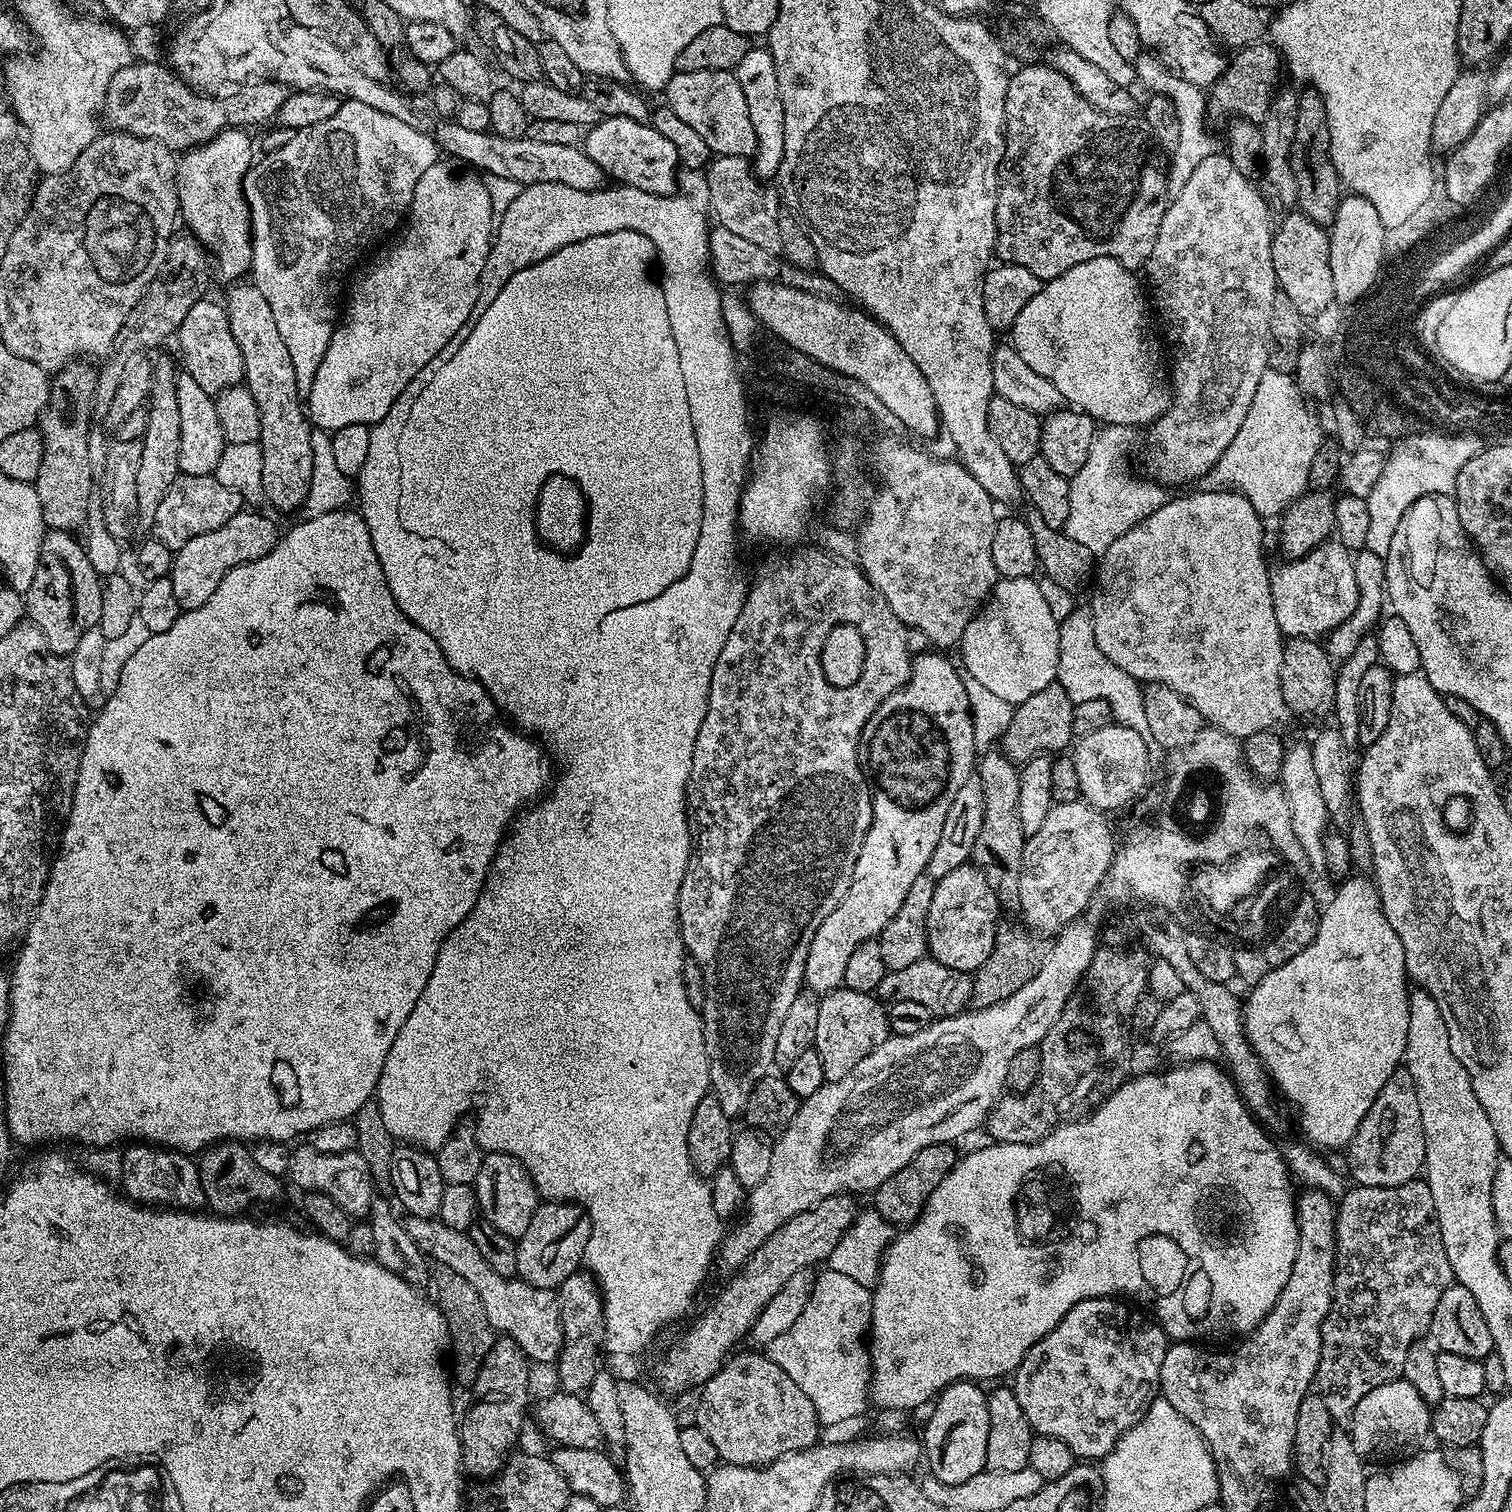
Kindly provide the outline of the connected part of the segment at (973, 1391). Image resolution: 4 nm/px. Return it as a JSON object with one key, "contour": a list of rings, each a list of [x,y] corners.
{"contour":[[[960,1380],[944,1388],[931,1405],[932,1417],[922,1435],[922,1452],[931,1475],[938,1482],[957,1484],[974,1478],[974,1474],[985,1471],[986,1442],[990,1434],[990,1410],[985,1389],[979,1383]]]}

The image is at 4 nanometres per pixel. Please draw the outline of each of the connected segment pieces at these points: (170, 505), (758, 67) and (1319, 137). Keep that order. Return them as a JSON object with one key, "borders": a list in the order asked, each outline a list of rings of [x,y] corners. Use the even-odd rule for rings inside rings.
{"borders":[[[[185,476],[176,477],[174,486],[166,490],[166,498],[154,510],[154,522],[150,532],[158,542],[162,542],[170,549],[186,546],[190,538],[198,538],[198,534],[210,534],[210,530],[218,530],[218,526],[230,522],[234,514],[242,511],[240,495],[230,486],[222,486],[222,482],[211,476]]],[[[752,46],[734,71],[738,86],[742,86],[742,94],[746,97],[746,106],[750,106],[750,123],[754,125],[756,150],[751,157],[752,167],[761,180],[768,182],[780,168],[784,153],[784,115],[782,94],[778,94],[778,70],[774,70],[774,58],[768,53],[767,47]]],[[[1315,90],[1300,92],[1296,98],[1294,142],[1290,142],[1290,170],[1294,172],[1295,207],[1310,222],[1331,226],[1342,195],[1342,181],[1330,154],[1330,130],[1326,106]]]]}

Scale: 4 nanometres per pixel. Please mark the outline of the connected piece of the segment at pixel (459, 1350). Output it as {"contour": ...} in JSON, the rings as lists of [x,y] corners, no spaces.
{"contour":[[[439,1267],[435,1271],[432,1286],[436,1288],[437,1307],[447,1323],[451,1375],[458,1386],[460,1384],[465,1388],[470,1388],[476,1383],[478,1370],[486,1354],[495,1344],[496,1331],[490,1326],[486,1310],[483,1309],[482,1298],[462,1275],[456,1274],[449,1268]]]}

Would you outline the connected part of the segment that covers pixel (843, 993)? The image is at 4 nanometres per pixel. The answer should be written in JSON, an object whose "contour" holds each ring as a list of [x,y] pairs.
{"contour":[[[838,987],[818,1000],[818,1034],[815,1050],[822,1058],[825,1081],[841,1080],[890,1035],[885,1005],[873,993]]]}

